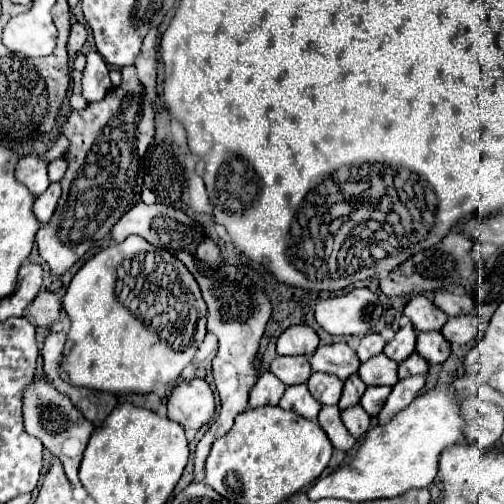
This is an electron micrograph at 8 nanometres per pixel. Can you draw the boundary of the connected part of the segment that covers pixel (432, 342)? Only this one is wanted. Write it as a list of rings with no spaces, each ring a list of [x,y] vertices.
[[[439,331],[417,333],[417,353],[425,357],[429,365],[437,365],[449,357],[451,345]]]

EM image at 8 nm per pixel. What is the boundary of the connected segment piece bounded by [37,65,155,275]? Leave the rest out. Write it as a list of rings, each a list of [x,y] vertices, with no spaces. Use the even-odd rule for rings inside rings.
[[[131,65],[121,69],[121,73],[125,73],[125,79],[119,87],[111,89],[101,101],[87,103],[83,111],[73,111],[63,127],[63,135],[71,141],[71,147],[65,153],[69,157],[69,169],[61,179],[63,195],[51,221],[45,223],[37,233],[39,255],[47,261],[53,275],[63,275],[71,265],[75,265],[75,261],[91,249],[95,239],[105,239],[125,211],[141,201],[143,183],[139,183],[139,175],[145,151],[155,135],[155,109],[147,99],[141,81],[137,79],[137,69]]]

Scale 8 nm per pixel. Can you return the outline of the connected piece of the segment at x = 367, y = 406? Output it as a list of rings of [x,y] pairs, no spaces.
[[[367,387],[367,391],[361,397],[361,405],[369,415],[379,415],[383,409],[387,397],[391,393],[391,387]]]

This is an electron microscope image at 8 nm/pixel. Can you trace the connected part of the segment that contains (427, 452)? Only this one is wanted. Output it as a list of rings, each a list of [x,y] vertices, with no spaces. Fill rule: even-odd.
[[[429,389],[419,395],[409,407],[399,411],[387,425],[377,425],[367,431],[361,447],[353,459],[339,469],[321,477],[307,493],[309,499],[317,501],[323,497],[347,499],[347,501],[373,501],[391,499],[409,489],[429,487],[437,477],[437,463],[441,449],[453,445],[463,435],[465,421],[459,415],[459,405],[453,403],[451,391]]]

